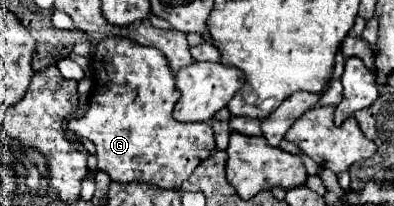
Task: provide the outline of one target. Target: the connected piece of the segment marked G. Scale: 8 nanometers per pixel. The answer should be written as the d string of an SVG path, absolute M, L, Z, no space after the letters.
M110 37L94 47L92 69L94 89L88 99L88 111L82 119L70 121L68 129L78 139L88 139L94 143L96 167L104 171L112 181L146 181L162 189L180 189L182 181L186 181L214 149L214 131L208 123L180 123L172 117L178 91L174 85L174 75L162 51L154 47L142 47L124 37Z

